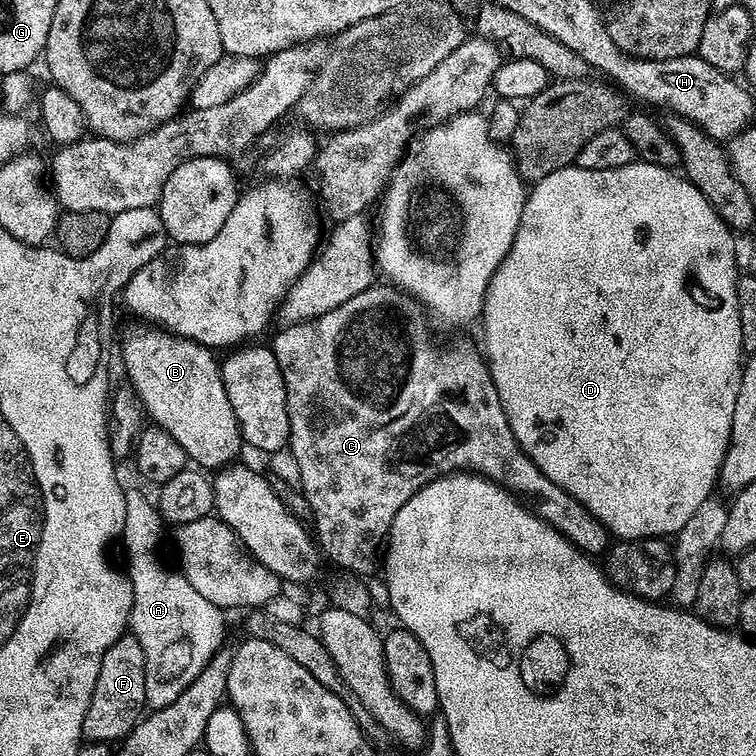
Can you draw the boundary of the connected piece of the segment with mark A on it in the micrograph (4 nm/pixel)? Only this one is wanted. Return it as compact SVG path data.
M125 491L126 522L122 533L124 548L128 551L128 568L126 575L132 581L132 619L131 635L138 638L142 646L142 654L146 658L146 698L149 709L158 709L170 705L196 678L210 662L217 651L222 648L224 640L224 616L221 609L215 608L190 582L186 582L183 572L175 567L167 568L156 557L156 547L160 544L160 510L140 492Z

